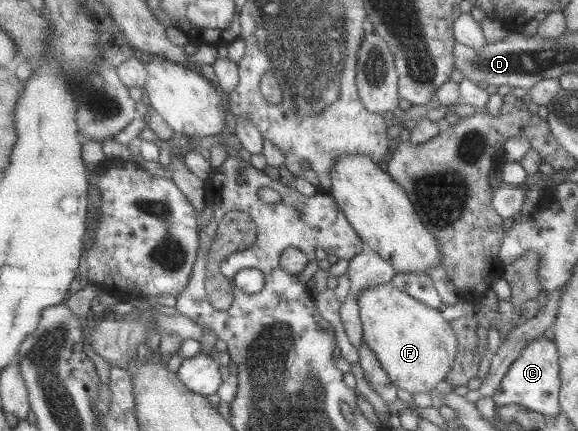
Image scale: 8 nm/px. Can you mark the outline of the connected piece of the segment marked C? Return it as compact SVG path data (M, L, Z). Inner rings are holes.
M544 336L526 343L520 355L512 361L506 375L502 377L498 389L491 393L496 407L514 405L541 415L560 415L558 394L560 389L559 362L556 345Z

